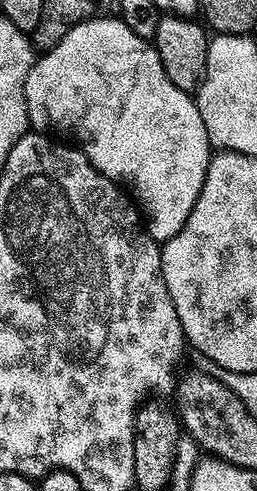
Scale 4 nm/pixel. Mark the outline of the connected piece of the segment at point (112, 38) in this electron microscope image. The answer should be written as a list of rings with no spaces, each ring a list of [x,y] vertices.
[[[112,18],[112,20],[99,19],[86,20],[82,26],[69,30],[69,34],[65,38],[61,38],[61,42],[57,46],[44,51],[41,58],[36,59],[27,75],[27,122],[28,125],[33,126],[34,131],[44,134],[50,133],[52,131],[50,128],[56,128],[59,132],[72,132],[76,140],[74,140],[74,143],[86,154],[91,165],[102,176],[115,181],[116,184],[130,193],[134,203],[145,213],[147,232],[154,236],[156,240],[165,242],[185,226],[187,213],[193,210],[195,197],[201,194],[205,165],[212,158],[213,144],[210,139],[205,138],[203,118],[202,115],[197,114],[196,101],[189,98],[188,93],[179,92],[177,86],[173,86],[169,82],[169,78],[163,74],[163,67],[156,53],[149,50],[146,43],[140,42],[135,36],[131,35],[131,31],[123,27],[122,20],[118,18]]]

